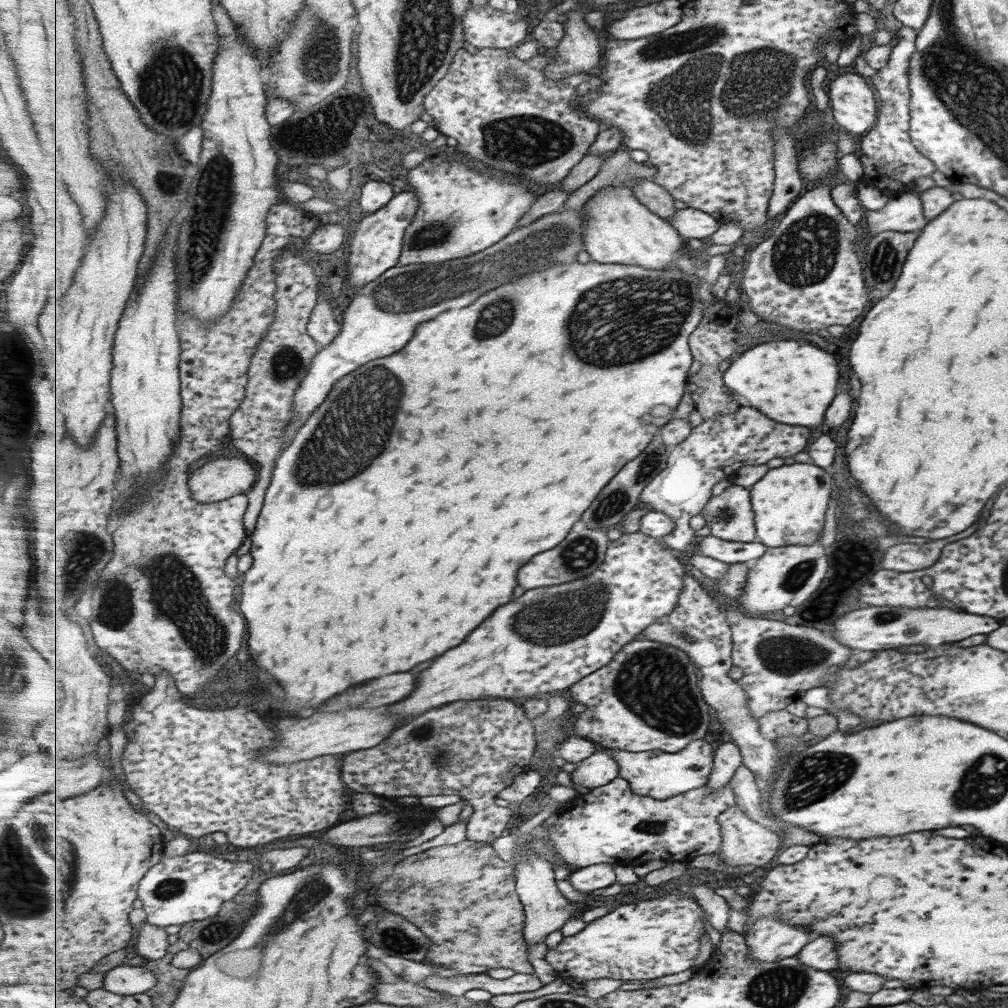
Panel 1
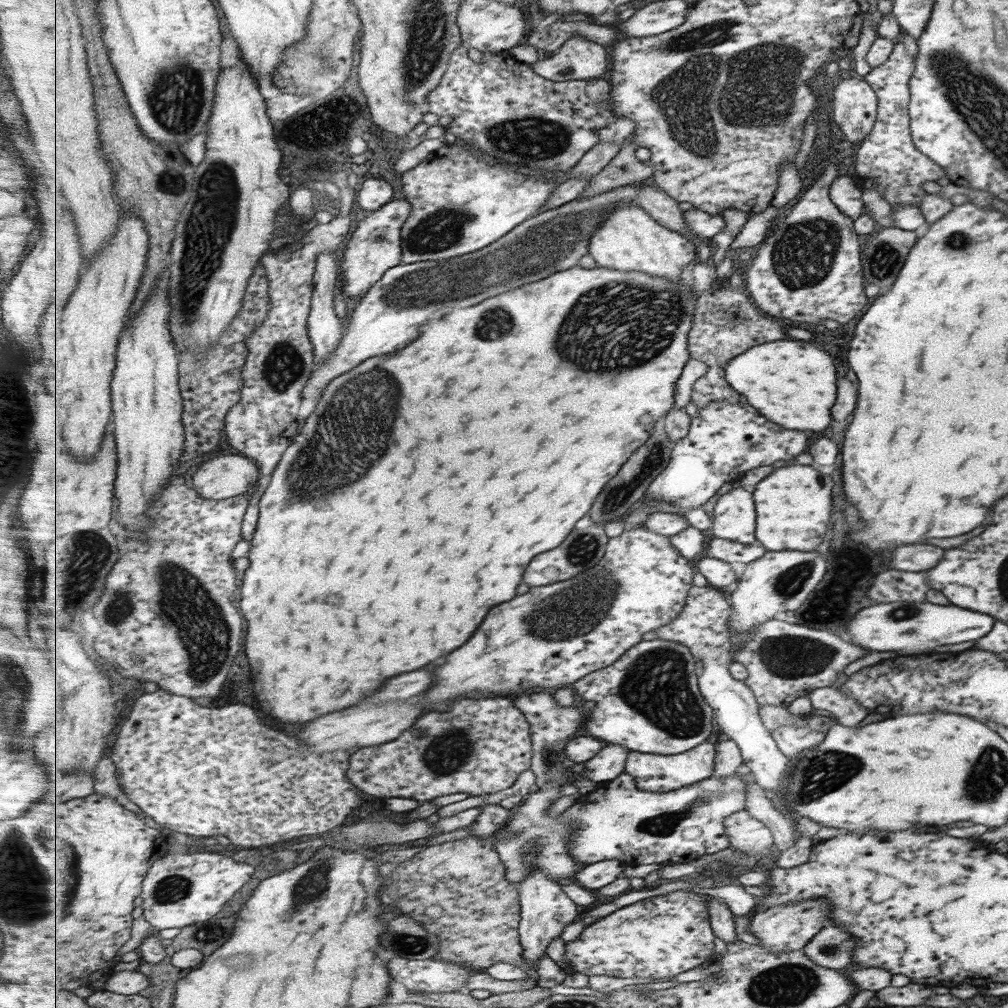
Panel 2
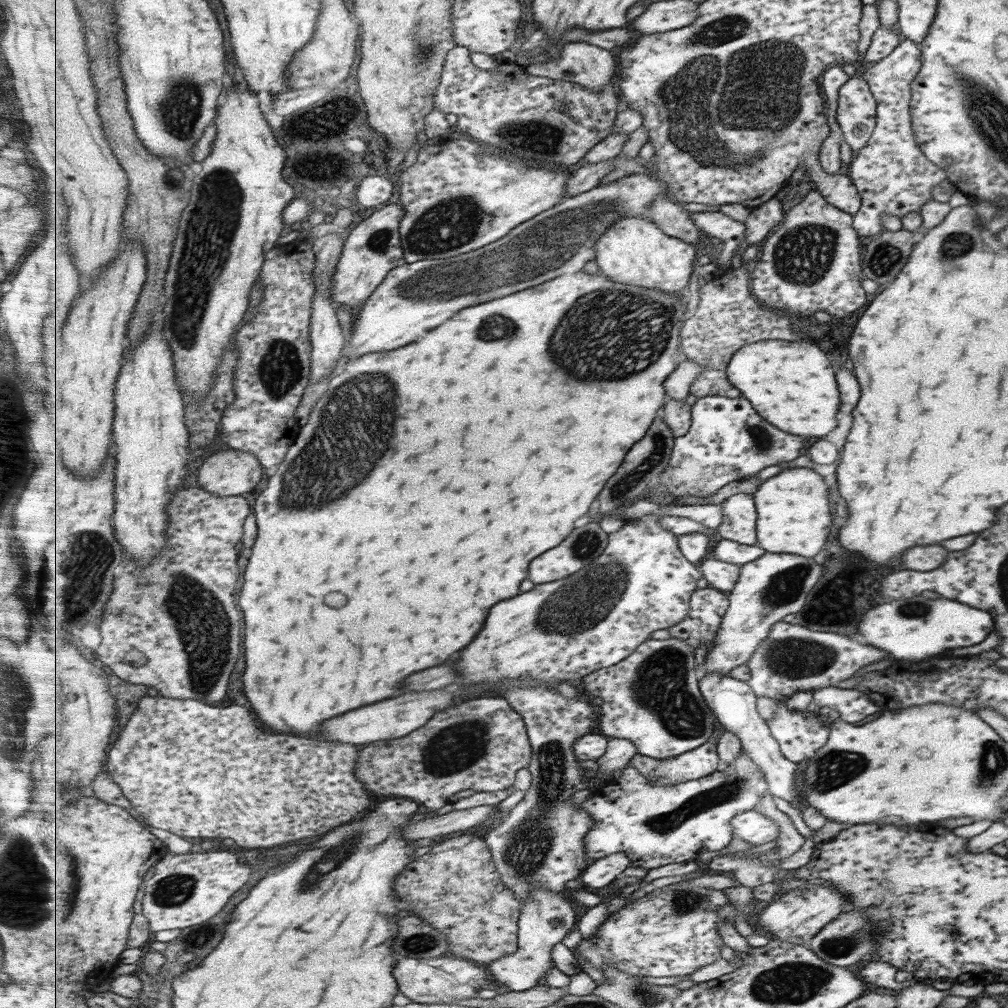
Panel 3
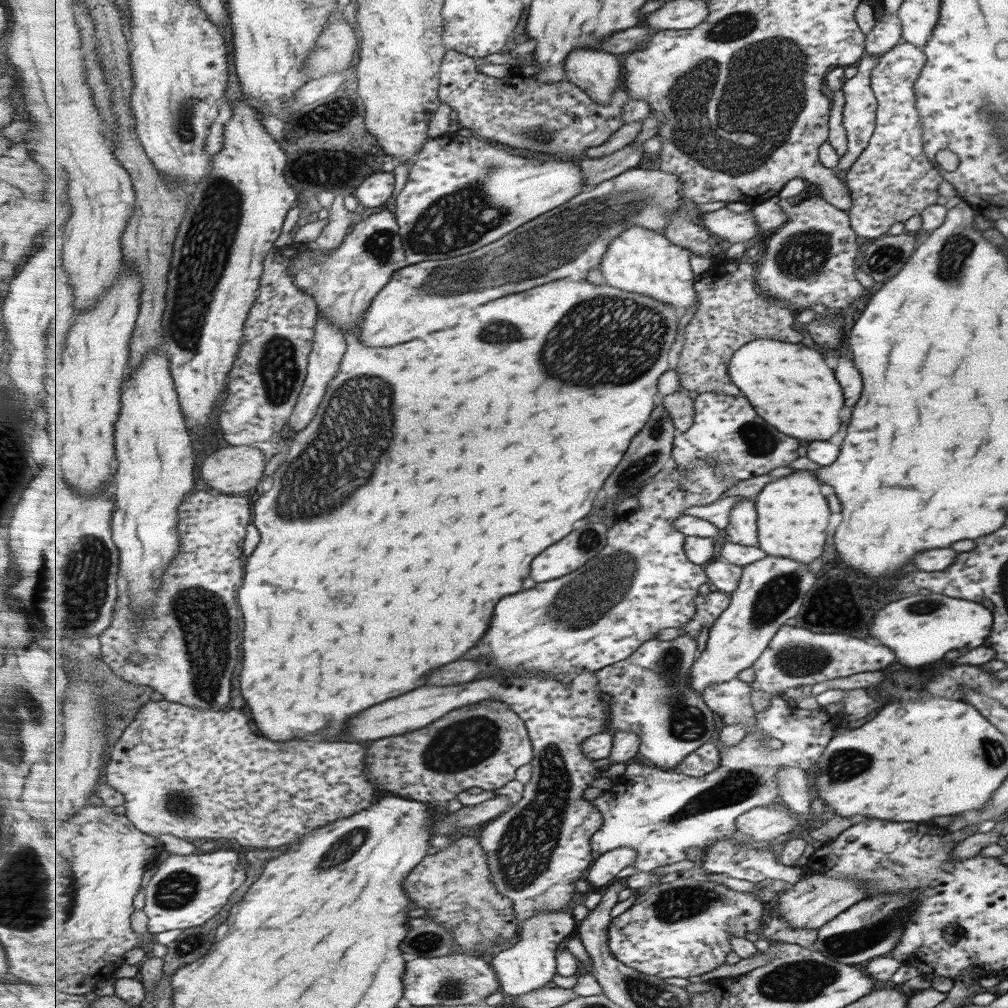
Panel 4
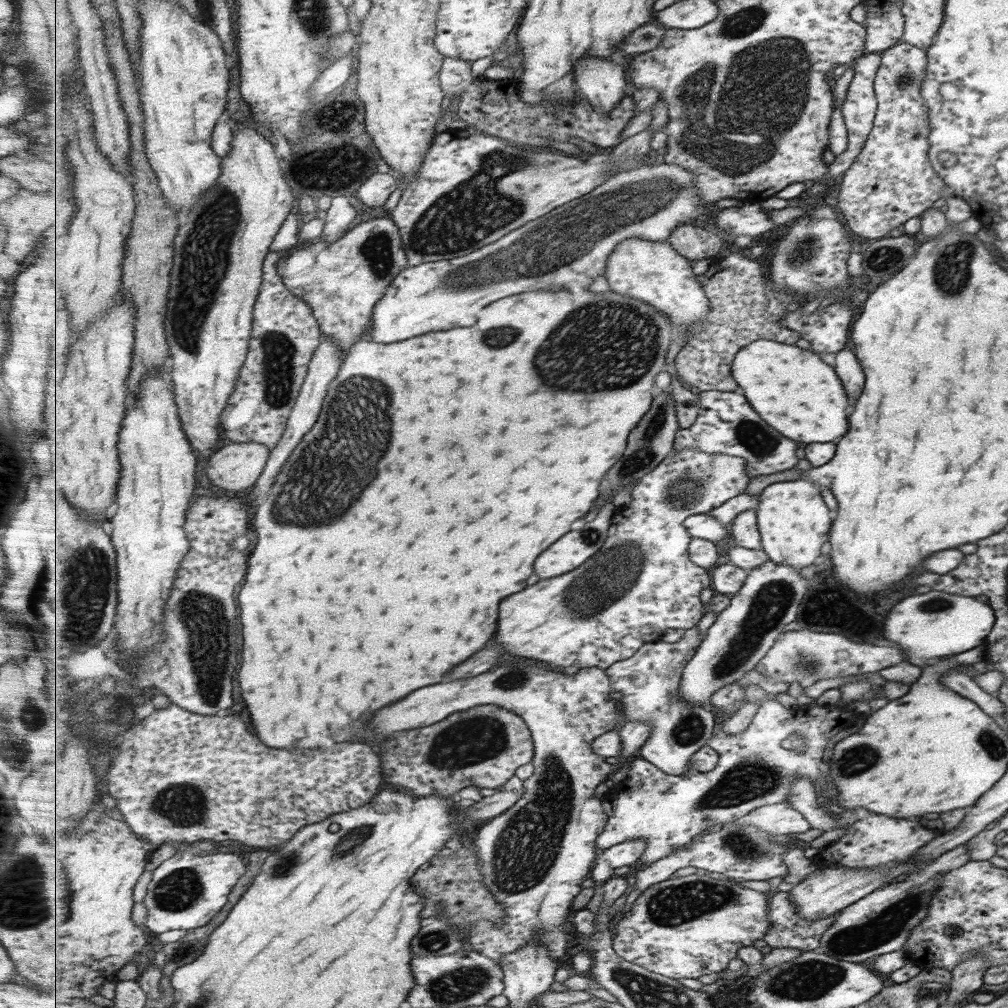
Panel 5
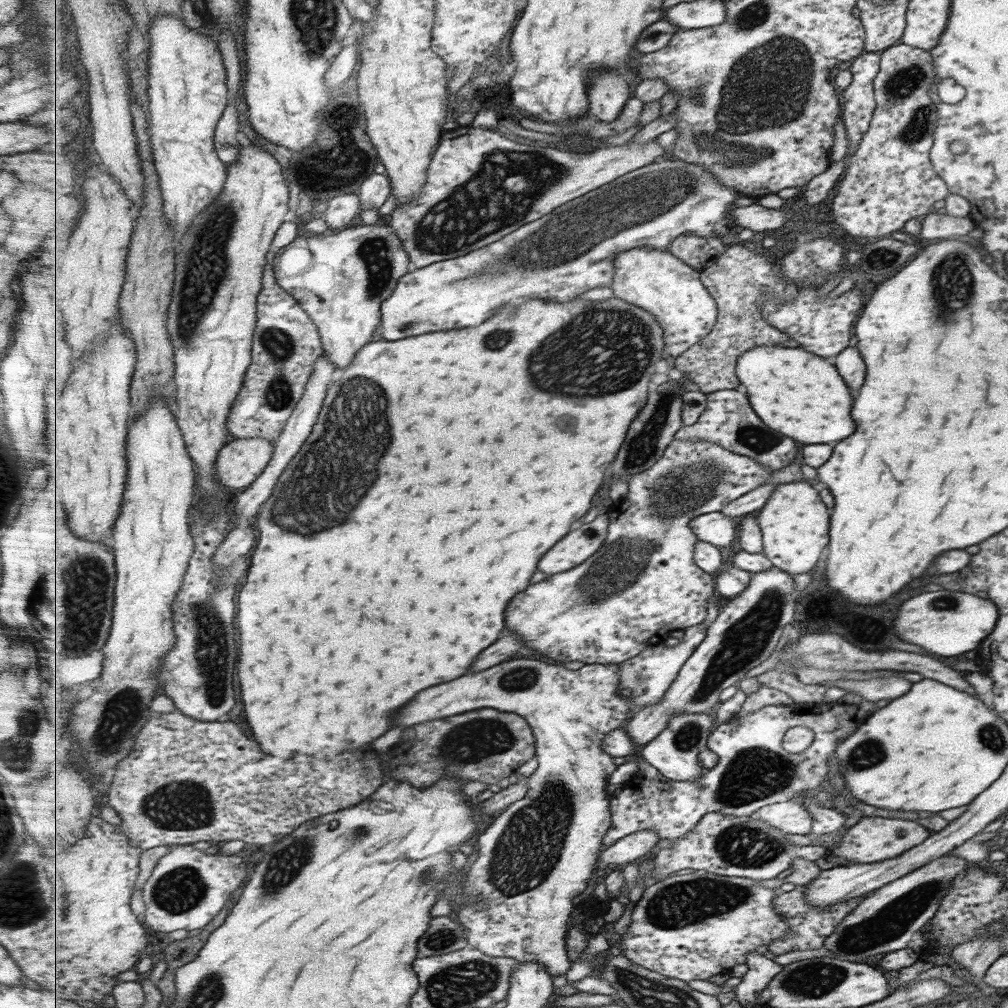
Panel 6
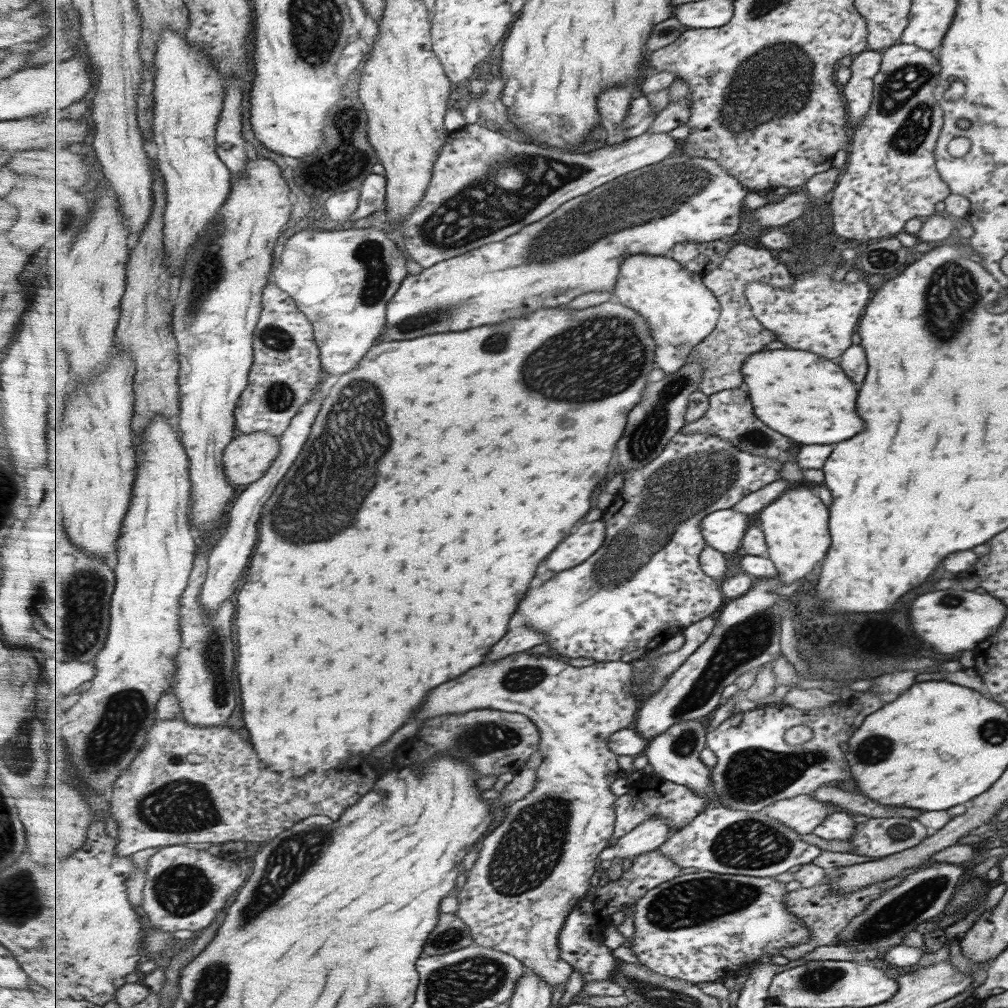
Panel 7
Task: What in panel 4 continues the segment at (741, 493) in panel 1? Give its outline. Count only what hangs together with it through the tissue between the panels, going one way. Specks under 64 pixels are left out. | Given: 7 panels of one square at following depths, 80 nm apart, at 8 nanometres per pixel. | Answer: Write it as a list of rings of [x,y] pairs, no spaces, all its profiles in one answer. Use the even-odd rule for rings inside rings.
[[[738,496],[738,503],[730,514],[730,523],[724,528],[731,542],[743,546],[758,546],[760,531],[758,530],[758,511],[756,504],[743,496]]]

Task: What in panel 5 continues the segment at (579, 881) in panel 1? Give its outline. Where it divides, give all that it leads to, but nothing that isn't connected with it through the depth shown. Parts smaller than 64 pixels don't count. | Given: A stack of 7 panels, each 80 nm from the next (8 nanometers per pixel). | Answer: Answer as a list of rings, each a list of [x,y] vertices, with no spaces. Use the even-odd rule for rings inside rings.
[[[638,838],[613,846],[612,849],[601,851],[592,868],[591,878],[597,884],[603,885],[614,876],[617,868],[630,867],[640,860],[645,854],[645,850],[647,850],[646,840]]]

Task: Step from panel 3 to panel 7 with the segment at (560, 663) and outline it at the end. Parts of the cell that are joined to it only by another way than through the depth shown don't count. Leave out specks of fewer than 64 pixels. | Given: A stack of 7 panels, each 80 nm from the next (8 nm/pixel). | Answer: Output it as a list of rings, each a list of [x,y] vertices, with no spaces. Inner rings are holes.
[[[732,443],[731,446],[725,446],[725,450],[707,454],[705,458],[686,458],[685,460],[676,460],[667,466],[661,468],[647,478],[645,486],[643,486],[643,469],[634,468],[631,472],[627,472],[624,477],[623,489],[616,496],[616,500],[612,506],[602,513],[601,518],[608,525],[608,537],[605,539],[604,545],[587,561],[583,562],[575,568],[556,573],[551,579],[546,580],[539,587],[533,588],[527,596],[525,602],[521,602],[521,614],[527,620],[524,622],[537,632],[548,634],[548,646],[556,650],[561,656],[570,658],[592,658],[595,662],[615,662],[623,661],[632,663],[642,658],[645,653],[655,651],[660,645],[665,644],[670,638],[681,634],[688,626],[712,616],[721,609],[728,601],[721,590],[720,581],[709,576],[700,563],[700,556],[709,544],[707,538],[704,537],[701,524],[708,514],[718,512],[719,510],[733,509],[748,497],[751,493],[756,493],[772,482],[779,481],[779,470],[783,468],[783,462],[777,458],[769,458],[762,455],[752,454],[752,451],[741,450],[739,446]]]

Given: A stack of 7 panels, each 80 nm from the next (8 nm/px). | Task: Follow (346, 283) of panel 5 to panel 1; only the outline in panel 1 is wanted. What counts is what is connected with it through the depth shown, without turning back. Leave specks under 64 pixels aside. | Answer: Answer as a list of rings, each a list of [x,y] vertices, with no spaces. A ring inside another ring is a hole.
[[[403,191],[397,193],[385,208],[370,213],[362,219],[360,228],[355,231],[351,242],[350,256],[346,264],[348,283],[351,287],[364,287],[400,265],[404,239],[407,237],[408,228],[412,225],[419,209],[420,200],[417,193]]]

